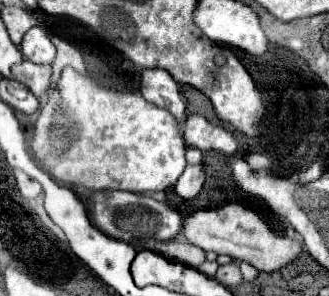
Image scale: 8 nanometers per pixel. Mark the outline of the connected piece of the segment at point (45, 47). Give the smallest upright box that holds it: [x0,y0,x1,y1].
[21,26,55,64]

